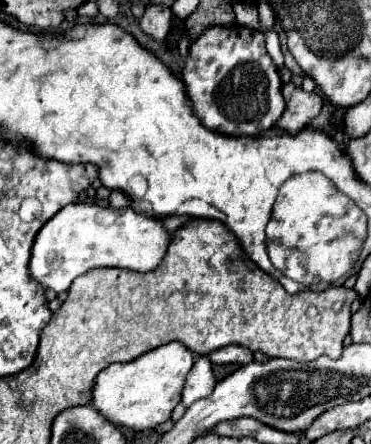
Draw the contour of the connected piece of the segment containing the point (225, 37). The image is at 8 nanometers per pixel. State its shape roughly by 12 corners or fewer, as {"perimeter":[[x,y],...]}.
{"perimeter":[[210,26],[182,70],[194,116],[256,136],[286,102],[264,34]]}

